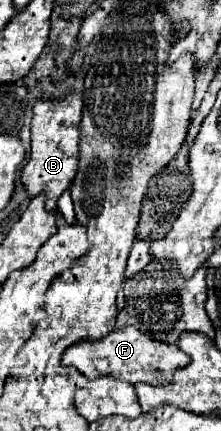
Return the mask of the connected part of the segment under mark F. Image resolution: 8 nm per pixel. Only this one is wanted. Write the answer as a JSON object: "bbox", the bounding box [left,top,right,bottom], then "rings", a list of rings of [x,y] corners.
{"bbox":[62,325,190,385],"rings":[[[128,325],[124,329],[114,329],[112,333],[108,333],[102,339],[96,339],[96,341],[90,341],[90,339],[78,341],[78,343],[70,345],[62,357],[64,365],[76,367],[88,379],[112,375],[112,377],[128,381],[128,383],[148,381],[150,385],[156,385],[156,377],[164,377],[164,375],[172,373],[172,369],[184,367],[188,361],[190,361],[190,357],[184,355],[180,347],[176,347],[172,343],[156,341],[156,339],[148,337],[146,333],[142,333],[134,327],[128,327]]]}

